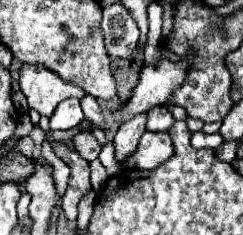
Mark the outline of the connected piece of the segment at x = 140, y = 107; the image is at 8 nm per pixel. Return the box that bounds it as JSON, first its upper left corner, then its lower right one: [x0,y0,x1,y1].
[113,61,189,123]

